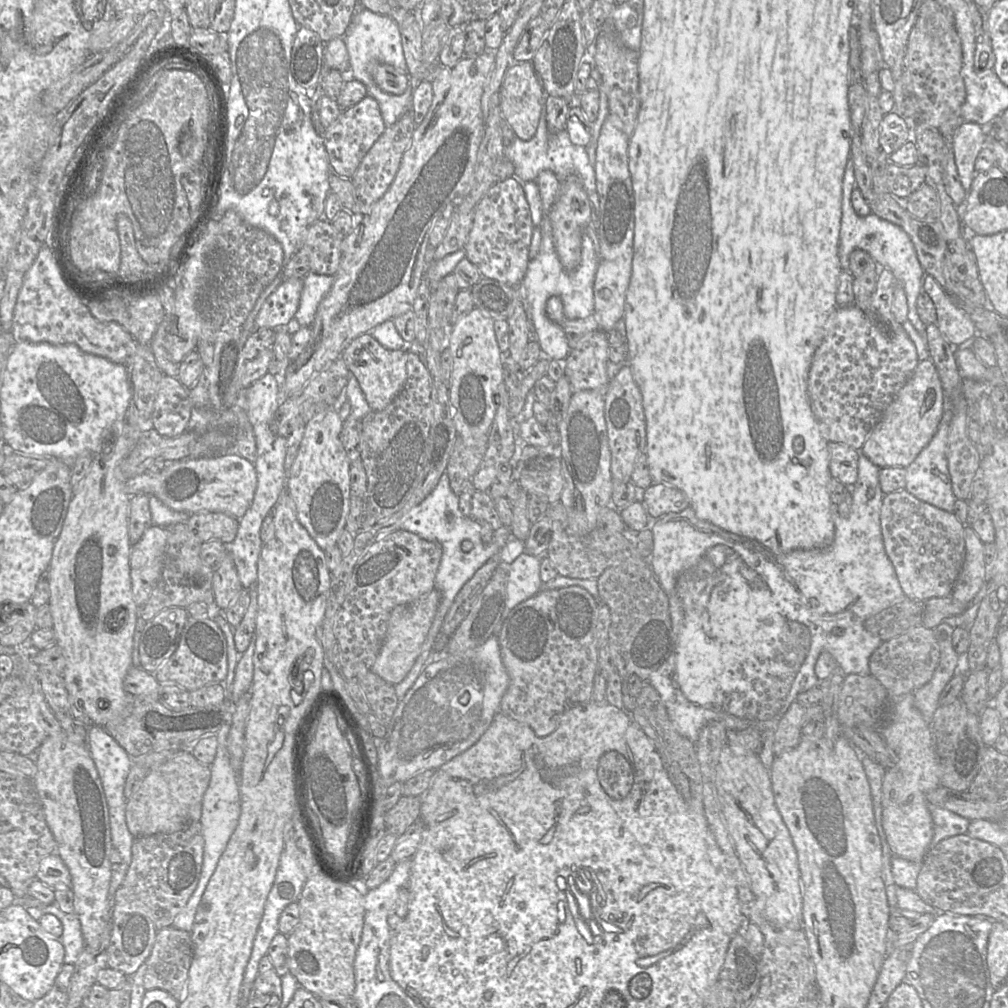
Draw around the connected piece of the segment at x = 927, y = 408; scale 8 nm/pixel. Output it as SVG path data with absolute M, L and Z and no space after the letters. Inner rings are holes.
M931 359L919 361L913 374L885 409L861 451L879 468L910 465L937 431L945 409L945 393Z

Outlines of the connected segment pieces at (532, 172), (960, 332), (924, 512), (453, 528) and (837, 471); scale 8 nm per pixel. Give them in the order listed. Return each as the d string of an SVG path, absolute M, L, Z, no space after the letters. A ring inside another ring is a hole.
M545 105L541 113L539 125L535 135L527 141L517 136L511 144L504 147L504 155L514 165L514 176L521 182L535 181L540 172L550 170L554 172L560 181L577 179L585 189L591 202L592 210L600 219L600 201L596 184L596 173L590 164L585 147L575 145L569 138L566 128L558 133L548 131L545 118Z
M924 275L922 289L935 305L936 326L948 342L954 346L959 346L978 334L968 314L931 275Z
M902 489L884 495L880 523L886 554L905 595L922 602L951 595L965 559L965 526L955 514L920 501L906 489Z
M446 471L441 475L434 490L420 504L405 514L400 522L400 529L412 532L424 540L440 543L442 555L434 580L434 588L438 590L440 594L440 603L426 639L421 647L421 652L413 667L400 683L394 685L395 693L399 700L401 700L413 686L428 656L432 650L435 649L435 641L439 635L443 620L457 593L481 566L491 557L499 554L500 549L512 537L511 529L501 526L494 531L492 540L489 543L482 542L479 521L462 514L459 508L459 498L450 487L449 477ZM463 540L469 540L472 543L472 548L468 552L464 552L461 549Z
M828 442L828 452L831 478L847 487L853 486L858 478L858 450L844 443Z

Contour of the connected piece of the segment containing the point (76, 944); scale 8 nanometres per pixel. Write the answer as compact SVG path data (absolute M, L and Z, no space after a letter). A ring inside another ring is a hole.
M28 895L17 898L17 903L24 907L36 907L42 910L42 913L51 913L56 916L62 924L62 935L59 938L64 946L64 963L74 964L79 954L84 949L84 938L81 930L81 924L75 913L65 913L53 902L44 905L35 898Z

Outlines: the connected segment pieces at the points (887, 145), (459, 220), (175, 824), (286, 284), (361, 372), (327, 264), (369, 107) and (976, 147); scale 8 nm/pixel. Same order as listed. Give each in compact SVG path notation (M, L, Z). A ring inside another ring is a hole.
M894 111L884 114L879 134L881 150L889 156L910 140L911 130L906 120Z
M455 207L446 234L435 248L434 261L464 248L472 229L473 218L474 213L462 213Z
M190 749L176 752L171 758L151 769L126 801L128 830L135 837L157 833L174 833L190 823L200 821L202 800L210 781L210 766L198 762Z
M283 279L277 289L269 295L262 305L256 319L255 329L287 329L290 335L302 327L296 324L294 317L298 310L303 279Z
M370 333L355 338L344 349L341 357L350 373L357 379L372 411L384 410L405 385L407 352L383 347Z
M316 220L305 231L297 252L308 258L310 272L334 276L339 268L344 237L331 222Z
M367 95L356 105L342 110L340 116L324 131L324 146L331 170L342 178L351 179L363 157L386 129L377 101Z
M962 121L952 137L952 151L957 172L966 194L976 173L975 160L984 148L987 135L977 123Z

